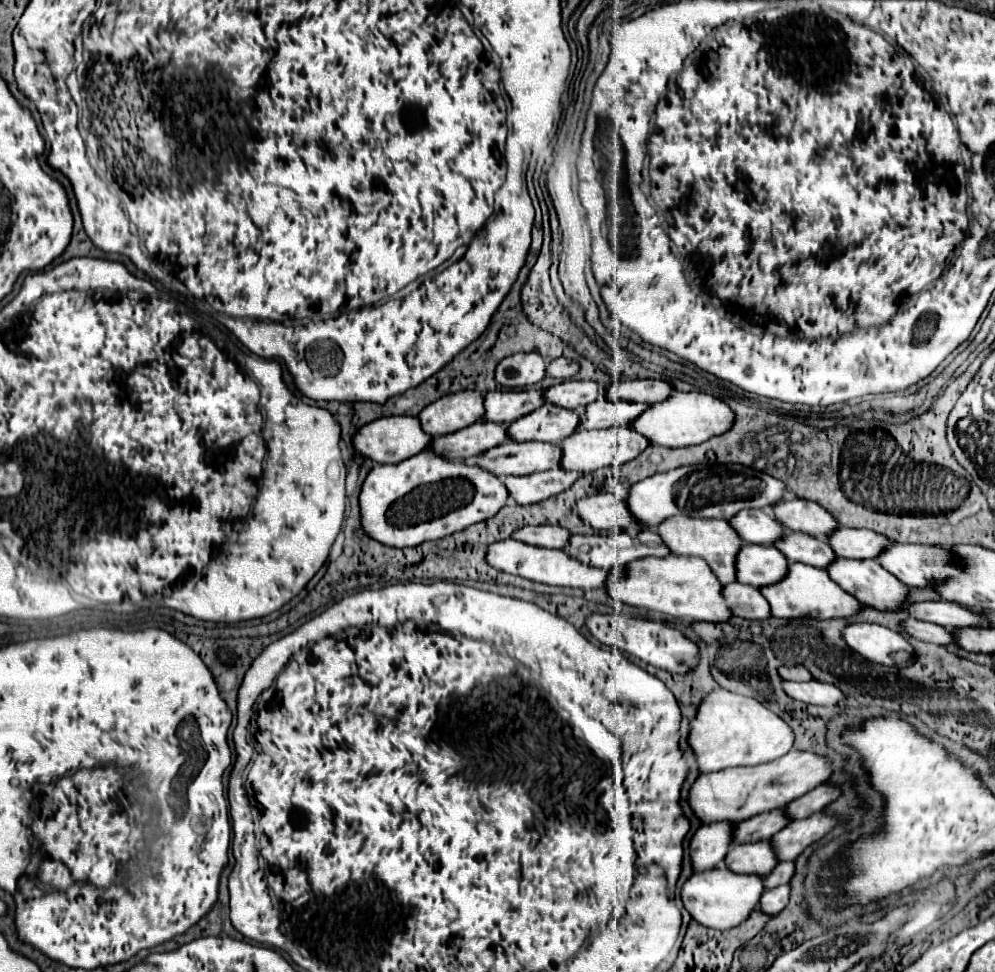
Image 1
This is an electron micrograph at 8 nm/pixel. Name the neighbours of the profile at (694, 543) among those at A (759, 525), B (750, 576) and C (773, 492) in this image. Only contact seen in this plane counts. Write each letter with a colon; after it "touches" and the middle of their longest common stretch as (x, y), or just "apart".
A: touches (735, 531)
B: touches (735, 561)
C: touches (691, 516)

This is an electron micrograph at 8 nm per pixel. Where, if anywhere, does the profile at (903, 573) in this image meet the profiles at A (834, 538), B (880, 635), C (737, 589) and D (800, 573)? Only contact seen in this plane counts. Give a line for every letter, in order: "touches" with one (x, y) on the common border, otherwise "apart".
A: touches (882, 549)
B: apart
C: apart
D: apart

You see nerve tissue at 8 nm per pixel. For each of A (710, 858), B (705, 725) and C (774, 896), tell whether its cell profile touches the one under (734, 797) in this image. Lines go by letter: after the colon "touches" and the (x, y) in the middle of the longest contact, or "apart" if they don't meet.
A: touches (718, 821)
B: touches (747, 765)
C: apart

